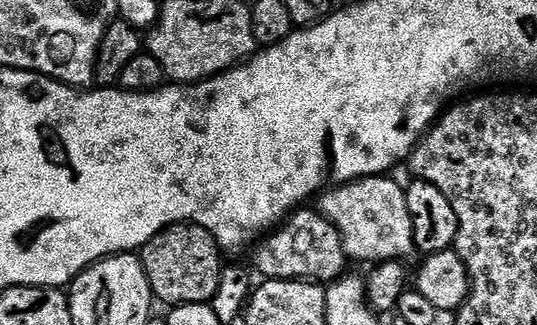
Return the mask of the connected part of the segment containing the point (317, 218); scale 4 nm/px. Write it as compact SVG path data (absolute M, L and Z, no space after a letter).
M308 209L297 210L287 222L255 244L251 252L251 266L257 276L264 275L260 277L265 280L299 279L327 285L345 274L347 267L344 266L349 266L350 260L342 249L342 237L338 229L334 229L334 225L330 225L330 221L326 221L326 217L319 210L304 210Z

